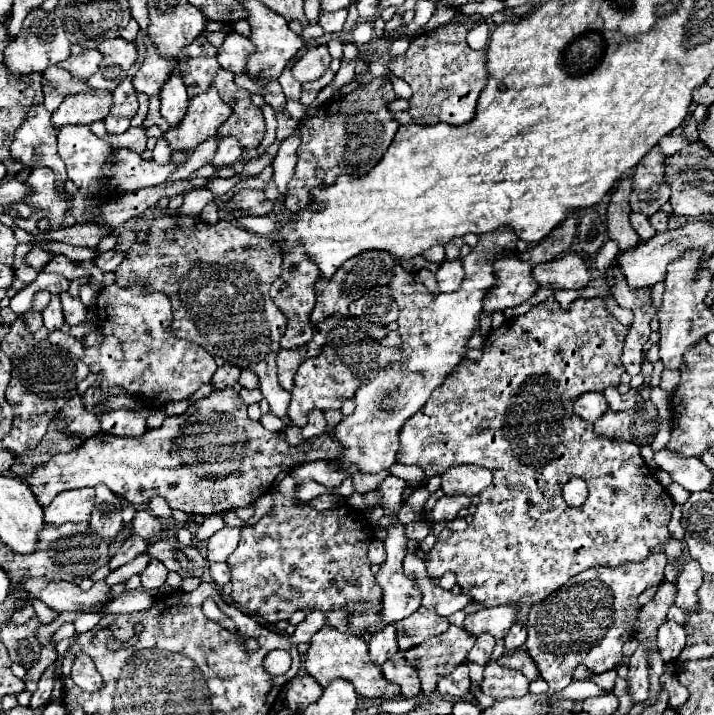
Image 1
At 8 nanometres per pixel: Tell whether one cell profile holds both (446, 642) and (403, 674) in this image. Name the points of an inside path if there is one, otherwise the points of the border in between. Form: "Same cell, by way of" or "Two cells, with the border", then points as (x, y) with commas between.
Two cells, with the border (402, 652), (404, 658), (407, 660), (407, 663), (418, 673), (421, 682), (422, 694)

